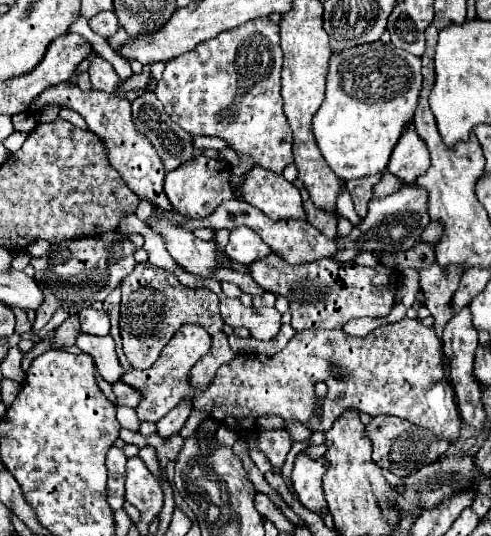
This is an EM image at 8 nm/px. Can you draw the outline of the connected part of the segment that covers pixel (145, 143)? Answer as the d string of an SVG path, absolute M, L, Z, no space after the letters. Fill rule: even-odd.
M69 82L65 84L57 84L53 88L47 88L37 102L29 108L29 114L37 114L39 108L47 106L47 104L61 104L65 108L75 110L77 114L81 114L89 126L91 132L97 132L97 136L101 136L101 140L105 140L105 150L109 152L109 162L113 164L113 168L117 168L117 172L121 172L121 178L129 184L129 188L133 188L133 192L139 196L139 200L149 200L153 206L171 212L173 206L169 204L165 192L163 192L163 178L165 178L165 170L161 164L161 158L157 156L155 148L149 144L149 140L145 140L145 136L141 136L141 132L137 132L135 124L133 124L133 116L131 116L131 102L117 98L115 94L107 94L107 92L81 92L79 86L71 86Z

